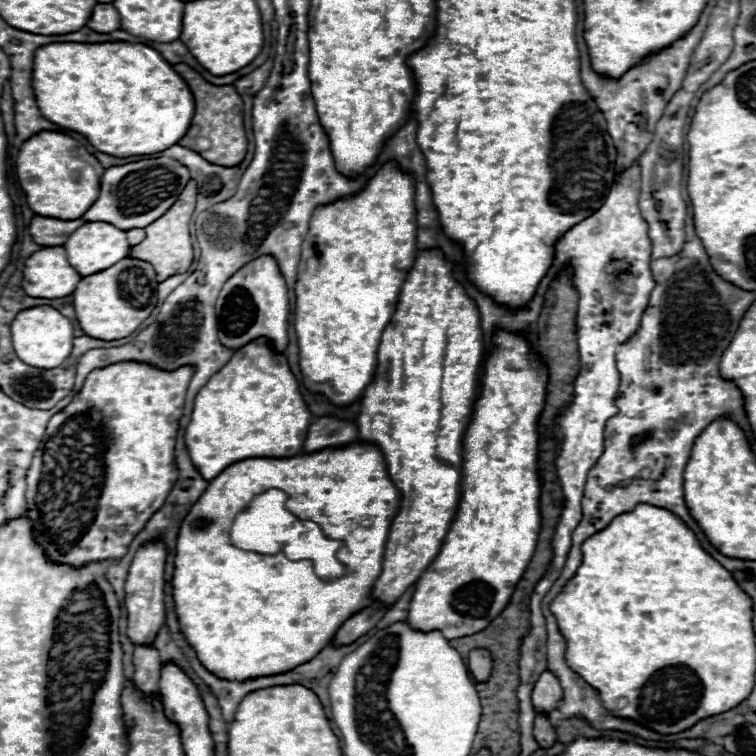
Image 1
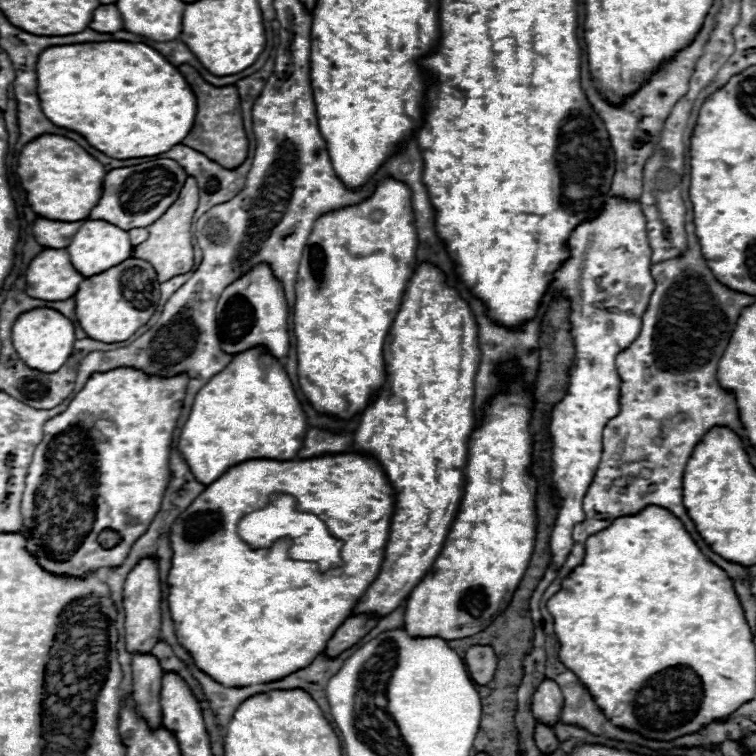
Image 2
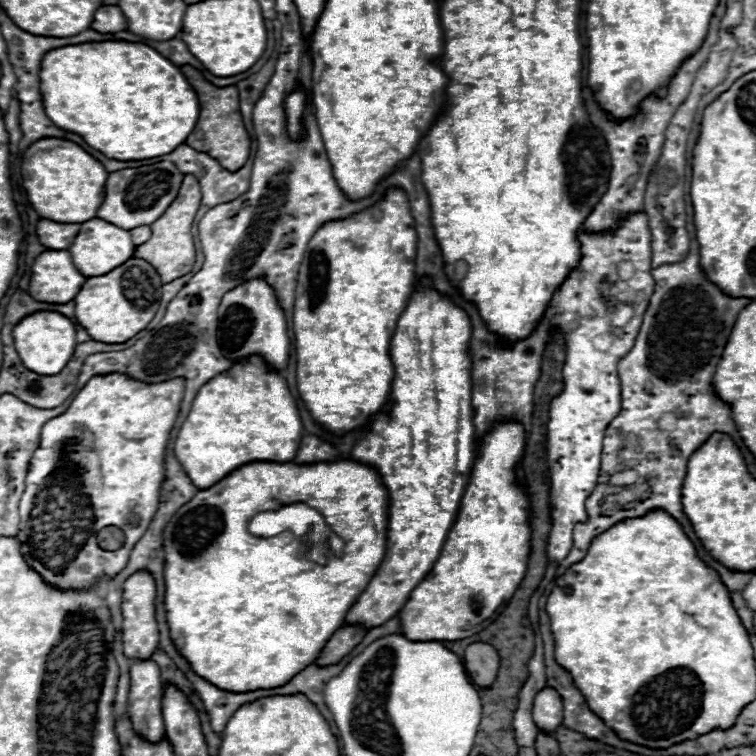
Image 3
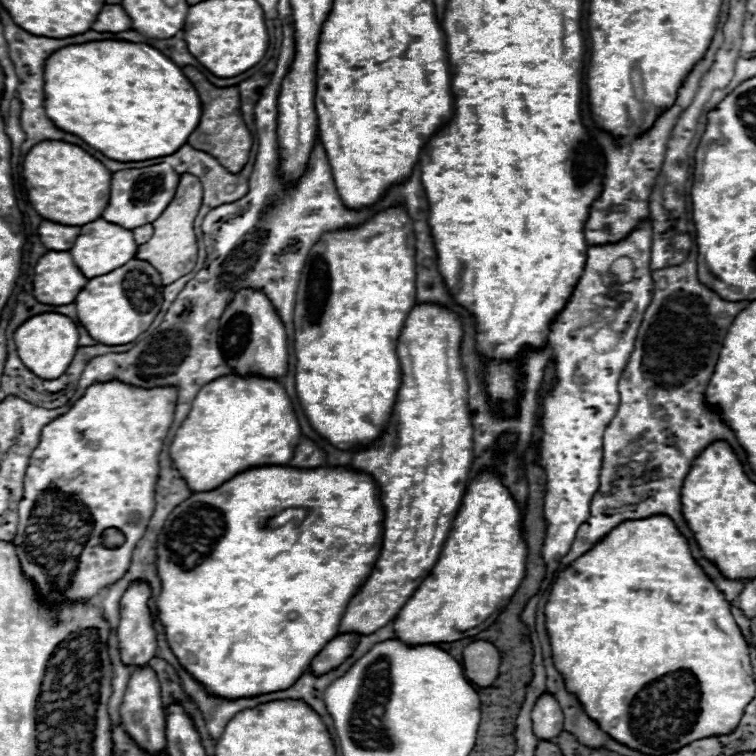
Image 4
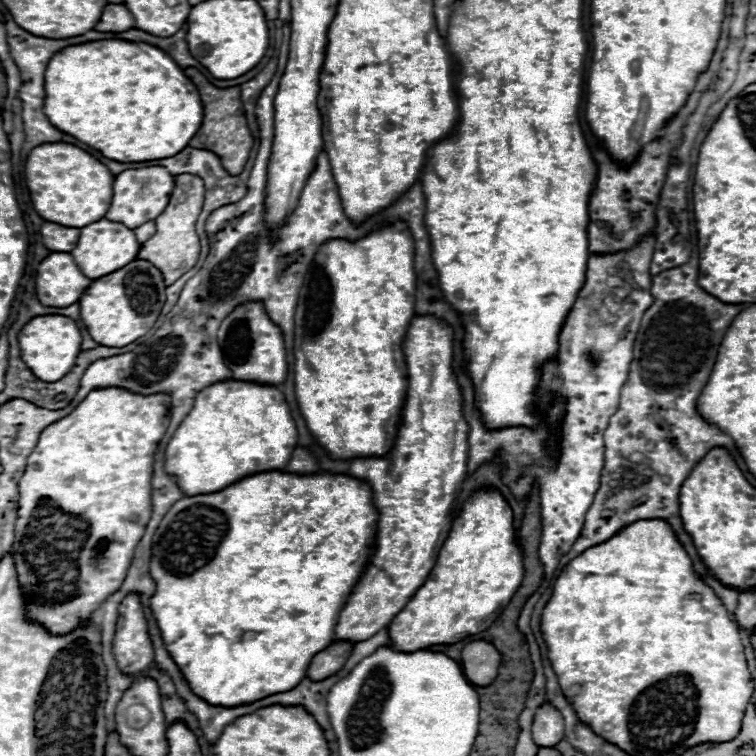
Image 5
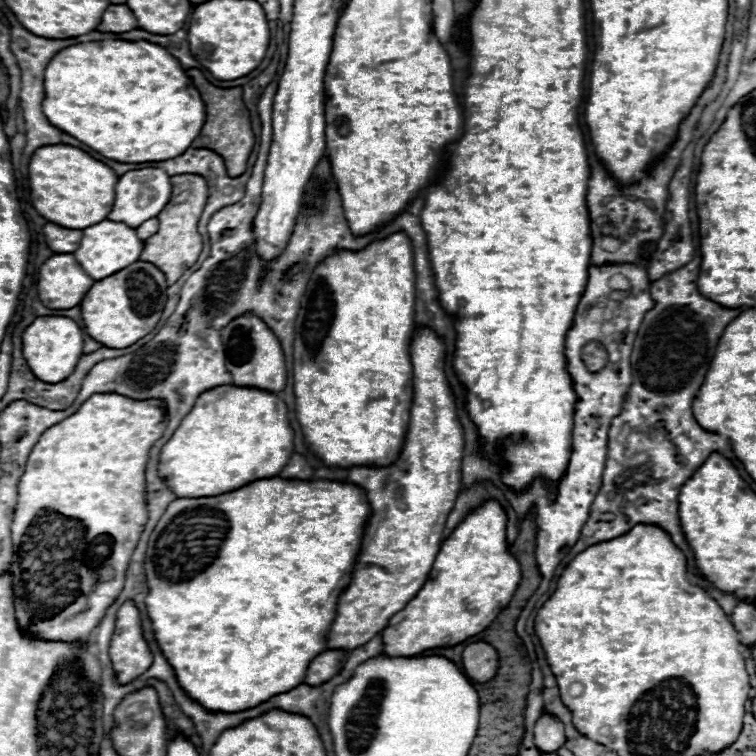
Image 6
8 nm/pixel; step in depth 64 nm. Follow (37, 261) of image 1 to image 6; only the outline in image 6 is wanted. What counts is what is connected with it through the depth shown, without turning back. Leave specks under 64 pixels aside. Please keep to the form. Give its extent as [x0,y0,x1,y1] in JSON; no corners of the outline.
[38,254,94,310]

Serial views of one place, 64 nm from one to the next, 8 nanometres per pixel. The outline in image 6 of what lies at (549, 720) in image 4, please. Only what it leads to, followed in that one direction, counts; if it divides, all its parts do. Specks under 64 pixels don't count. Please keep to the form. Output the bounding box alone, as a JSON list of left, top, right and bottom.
[534,714,566,752]

